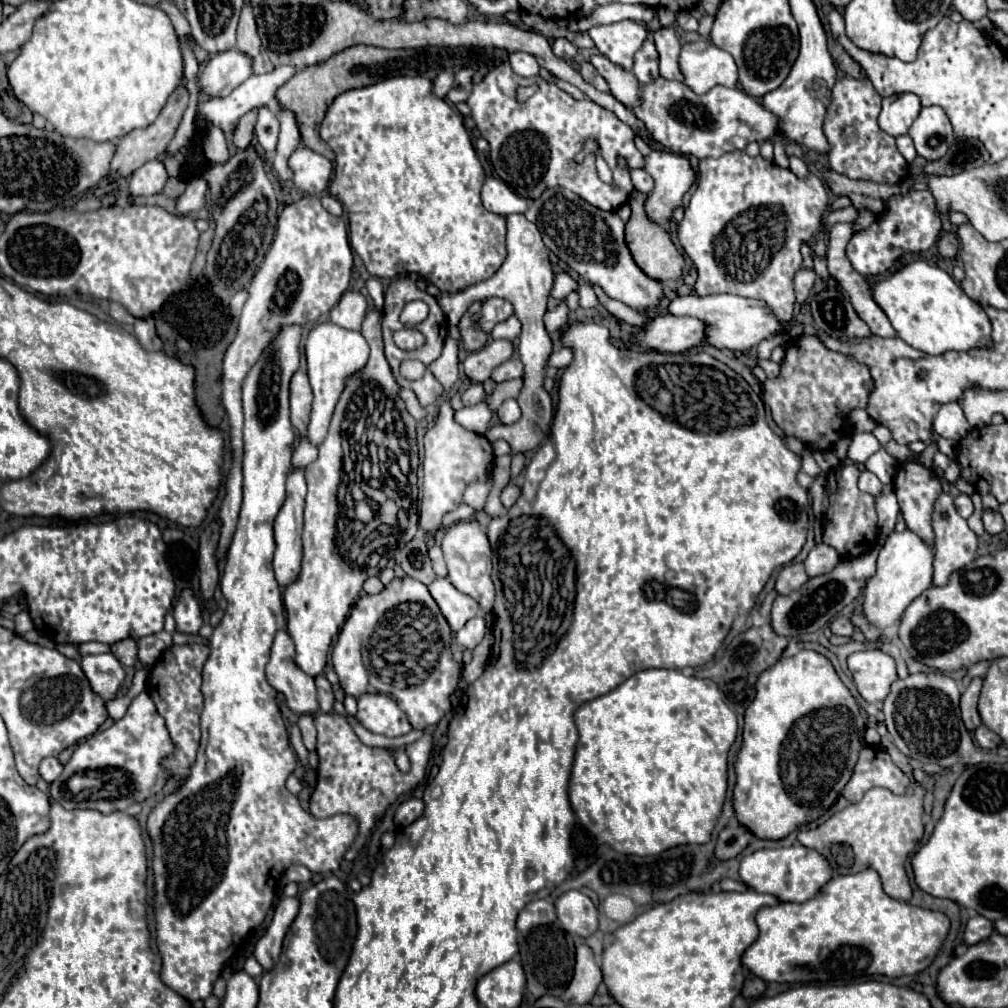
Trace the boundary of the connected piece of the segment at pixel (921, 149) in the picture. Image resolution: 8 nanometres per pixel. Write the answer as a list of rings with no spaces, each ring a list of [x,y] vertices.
[[[939,106],[923,108],[919,118],[913,122],[909,136],[915,142],[917,154],[927,160],[939,160],[941,156],[945,156],[955,140],[953,126]]]

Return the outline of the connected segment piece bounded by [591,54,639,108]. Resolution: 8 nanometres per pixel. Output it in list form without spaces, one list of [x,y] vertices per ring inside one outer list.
[[[601,54],[591,56],[591,64],[607,80],[611,94],[619,102],[623,102],[627,108],[635,108],[635,104],[639,104],[639,80],[633,76],[633,72],[619,68]]]

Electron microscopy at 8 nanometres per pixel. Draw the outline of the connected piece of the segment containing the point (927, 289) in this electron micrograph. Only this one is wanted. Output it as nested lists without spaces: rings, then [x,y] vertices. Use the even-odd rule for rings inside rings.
[[[923,260],[911,262],[881,280],[873,290],[873,298],[891,320],[897,336],[925,354],[939,356],[949,350],[991,348],[991,320],[987,320],[983,306],[971,300],[939,266],[929,266]]]

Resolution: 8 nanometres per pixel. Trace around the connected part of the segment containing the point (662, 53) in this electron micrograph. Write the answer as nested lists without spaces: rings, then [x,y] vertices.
[[[661,28],[655,32],[655,46],[659,52],[659,72],[667,80],[683,82],[683,72],[679,68],[681,44],[673,28]]]

